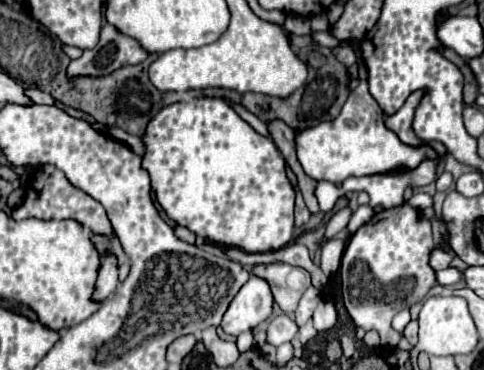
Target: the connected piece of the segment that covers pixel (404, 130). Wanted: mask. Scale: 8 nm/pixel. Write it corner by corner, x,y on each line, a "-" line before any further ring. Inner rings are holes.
413,91
399,111
385,115
385,127
389,131
395,131
395,135
399,135
399,139
403,139
403,143
425,143
415,135
415,131
411,127
415,111
419,107
419,99
423,99
423,95
425,95
425,91

